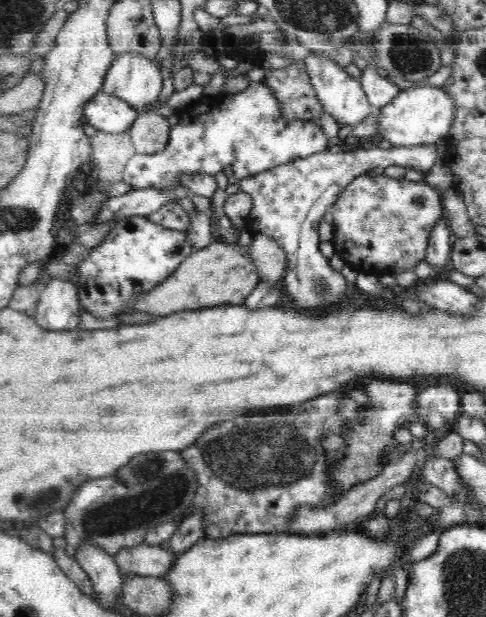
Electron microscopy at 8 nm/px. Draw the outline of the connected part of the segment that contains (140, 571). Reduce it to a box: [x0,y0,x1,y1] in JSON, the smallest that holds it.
[113,543,176,577]

